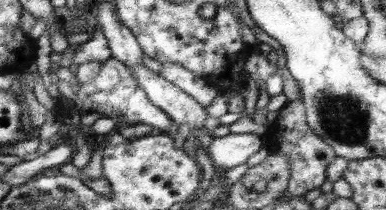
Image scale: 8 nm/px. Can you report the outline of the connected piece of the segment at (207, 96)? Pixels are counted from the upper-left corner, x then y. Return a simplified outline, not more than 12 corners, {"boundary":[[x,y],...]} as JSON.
{"boundary":[[175,63],[160,75],[205,108],[219,92],[208,80]]}

